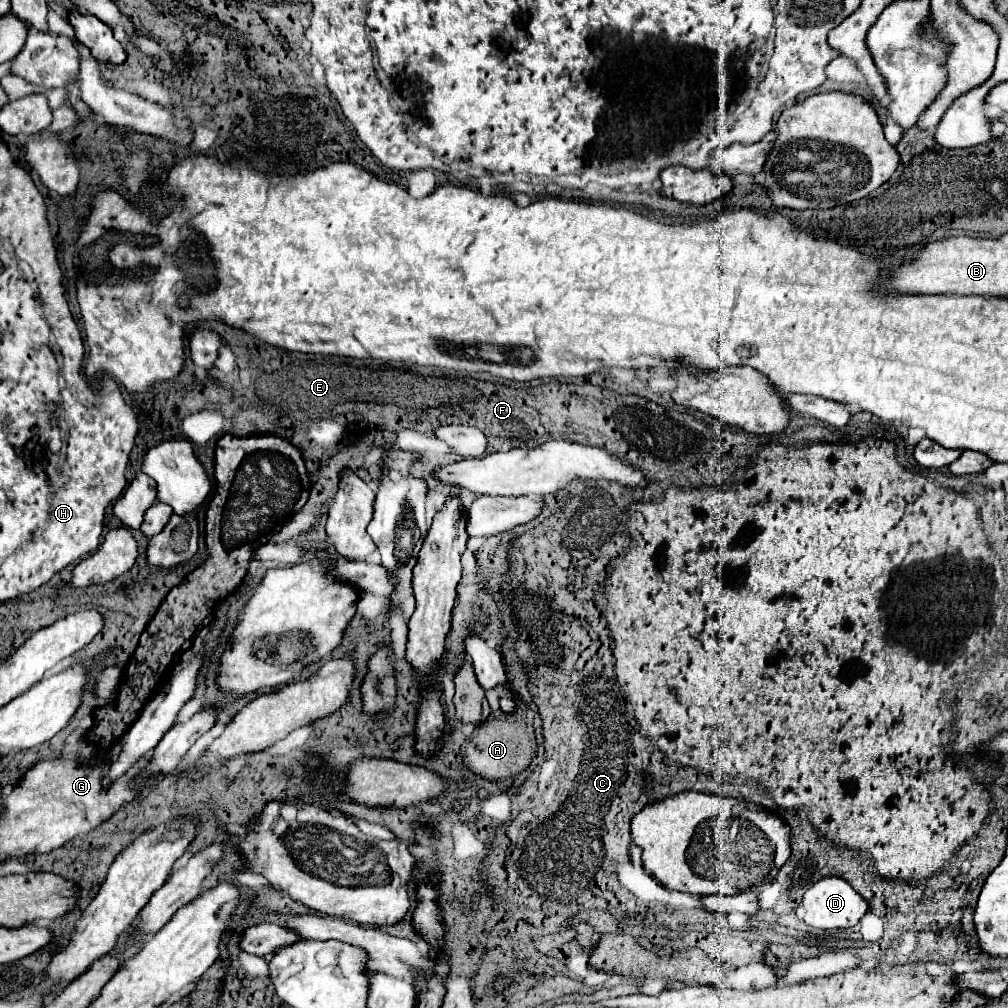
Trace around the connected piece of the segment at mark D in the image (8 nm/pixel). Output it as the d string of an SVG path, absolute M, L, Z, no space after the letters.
M824 877L804 893L804 921L816 929L846 929L854 927L868 911L868 901L858 895L842 877Z

